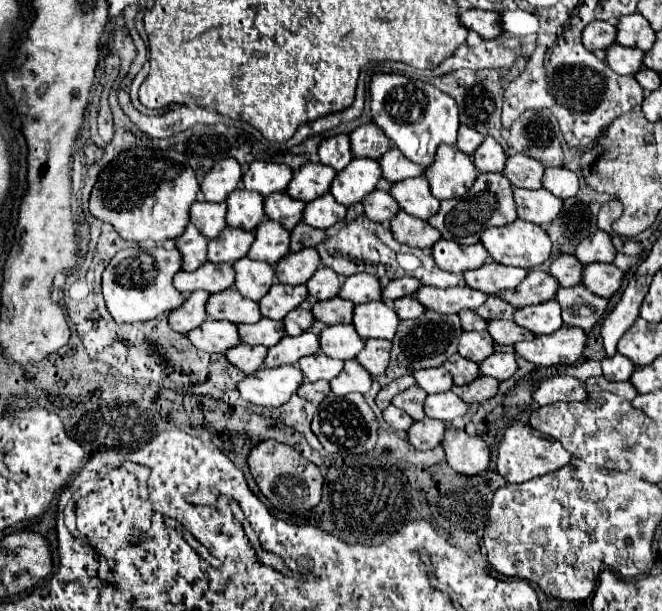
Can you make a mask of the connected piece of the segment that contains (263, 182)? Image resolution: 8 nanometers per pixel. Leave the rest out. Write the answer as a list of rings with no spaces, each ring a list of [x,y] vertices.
[[[254,161],[248,165],[248,171],[242,175],[242,185],[248,191],[256,191],[264,197],[276,191],[284,191],[292,179],[292,169],[278,163]]]

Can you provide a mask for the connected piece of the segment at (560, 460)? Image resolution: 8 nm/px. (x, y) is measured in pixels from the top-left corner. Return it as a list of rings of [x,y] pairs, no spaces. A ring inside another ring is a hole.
[[[514,423],[504,431],[502,441],[498,443],[498,459],[496,459],[496,471],[508,481],[508,483],[522,483],[532,477],[556,471],[564,467],[570,461],[570,453],[562,447],[560,441],[544,437],[540,431],[532,431],[526,423]]]

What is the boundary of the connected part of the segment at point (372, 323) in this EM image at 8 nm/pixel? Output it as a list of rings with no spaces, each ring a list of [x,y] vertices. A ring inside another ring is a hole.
[[[372,301],[354,307],[354,329],[362,339],[378,337],[392,339],[396,333],[398,317],[392,307],[382,301]]]

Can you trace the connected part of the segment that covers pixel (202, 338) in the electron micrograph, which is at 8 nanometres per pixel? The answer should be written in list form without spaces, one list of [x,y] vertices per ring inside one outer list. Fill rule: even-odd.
[[[204,321],[196,329],[188,331],[186,337],[194,347],[208,353],[226,353],[230,347],[240,343],[236,325],[230,321]]]

